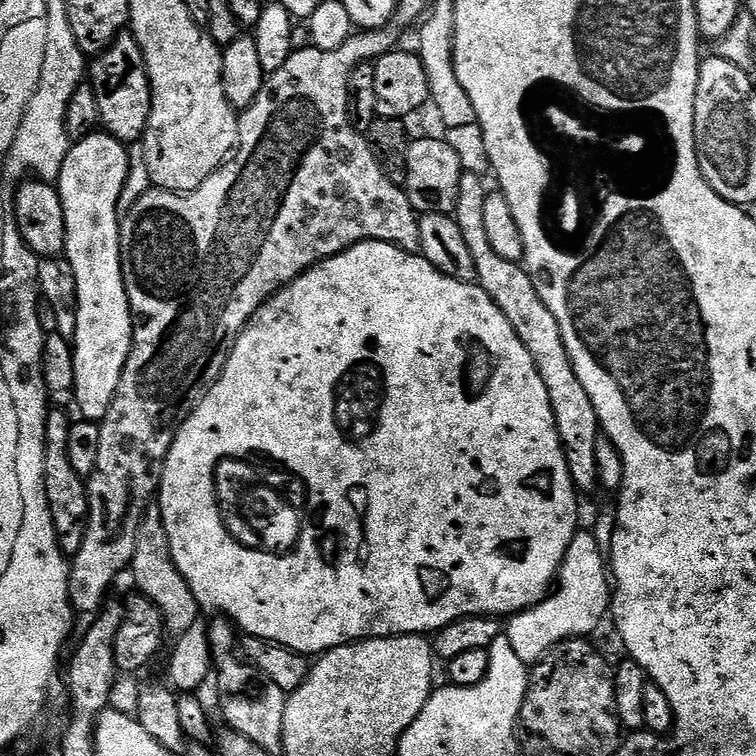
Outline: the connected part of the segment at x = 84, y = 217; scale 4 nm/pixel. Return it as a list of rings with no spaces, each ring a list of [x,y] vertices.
[[[97,130],[86,138],[75,141],[69,147],[62,162],[62,174],[58,181],[58,191],[64,221],[66,222],[66,259],[72,265],[76,279],[76,334],[71,341],[74,358],[74,405],[88,422],[99,422],[106,418],[116,397],[122,378],[122,370],[132,349],[132,326],[134,317],[128,305],[128,295],[124,285],[124,275],[120,265],[120,221],[117,212],[119,194],[128,172],[128,150],[125,141],[116,140],[109,132]]]

